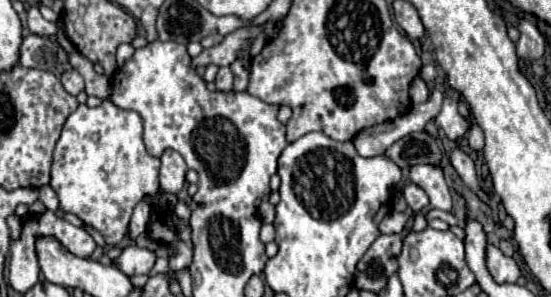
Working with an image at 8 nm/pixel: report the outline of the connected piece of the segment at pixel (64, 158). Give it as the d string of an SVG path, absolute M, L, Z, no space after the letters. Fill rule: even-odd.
M104 99L94 109L80 105L66 119L54 149L50 187L58 193L62 211L74 213L86 225L92 225L108 245L116 245L128 231L136 203L160 191L158 169L160 159L148 155L144 149L140 115Z

